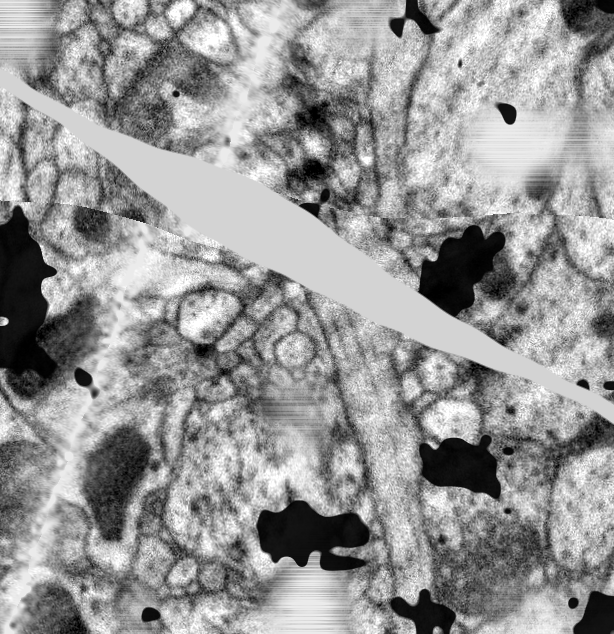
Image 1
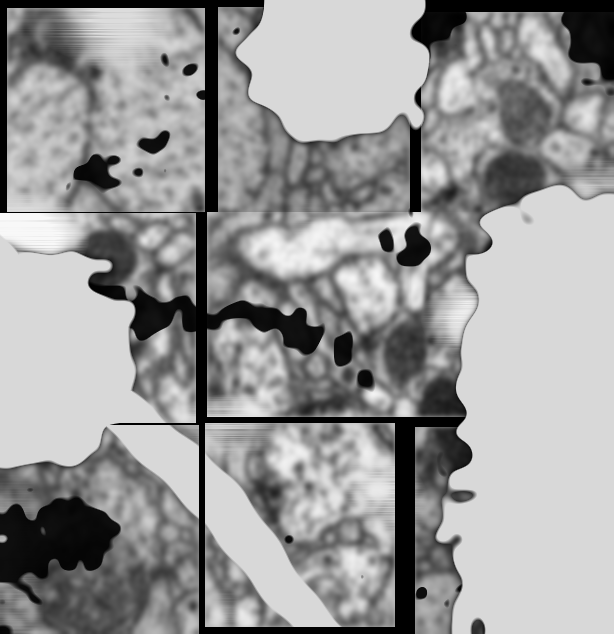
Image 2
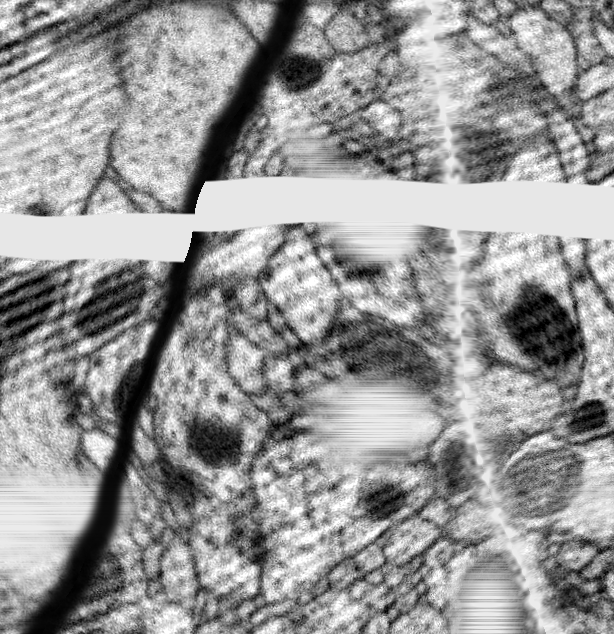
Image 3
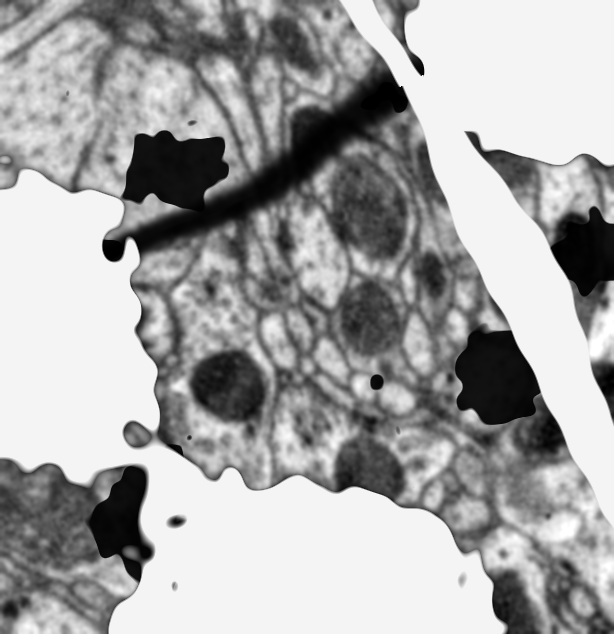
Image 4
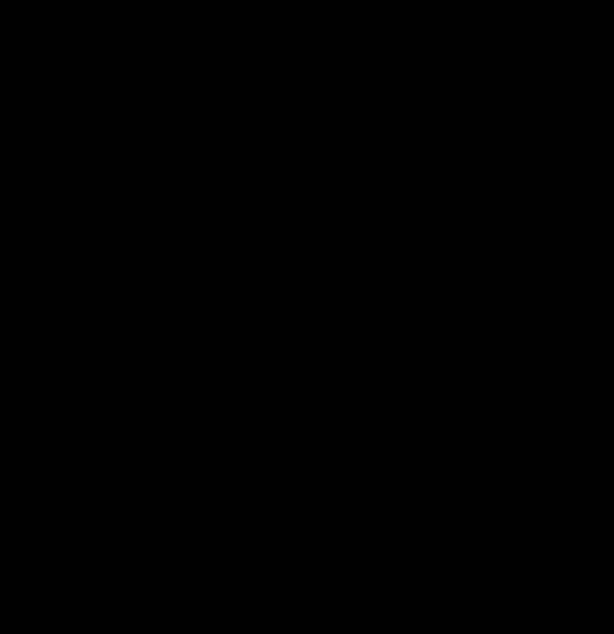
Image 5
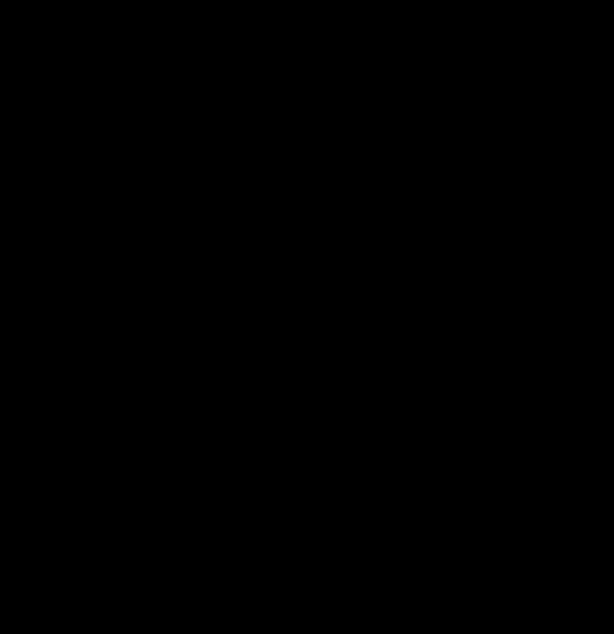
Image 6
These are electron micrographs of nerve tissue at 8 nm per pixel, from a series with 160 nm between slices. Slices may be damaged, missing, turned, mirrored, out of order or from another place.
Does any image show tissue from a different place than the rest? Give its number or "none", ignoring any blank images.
none

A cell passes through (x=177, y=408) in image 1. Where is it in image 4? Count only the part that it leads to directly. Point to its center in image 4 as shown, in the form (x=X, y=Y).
(x=393, y=398)

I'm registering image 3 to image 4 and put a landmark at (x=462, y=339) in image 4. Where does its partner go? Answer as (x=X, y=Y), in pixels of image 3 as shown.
(x=490, y=356)

